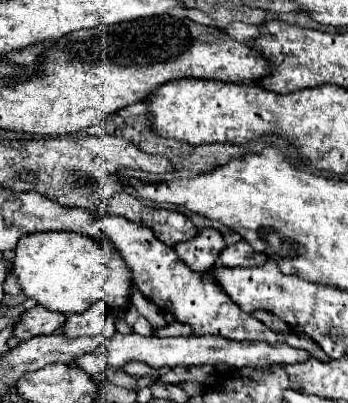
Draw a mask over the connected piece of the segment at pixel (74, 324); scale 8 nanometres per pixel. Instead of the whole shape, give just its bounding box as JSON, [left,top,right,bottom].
[60,302,104,338]

